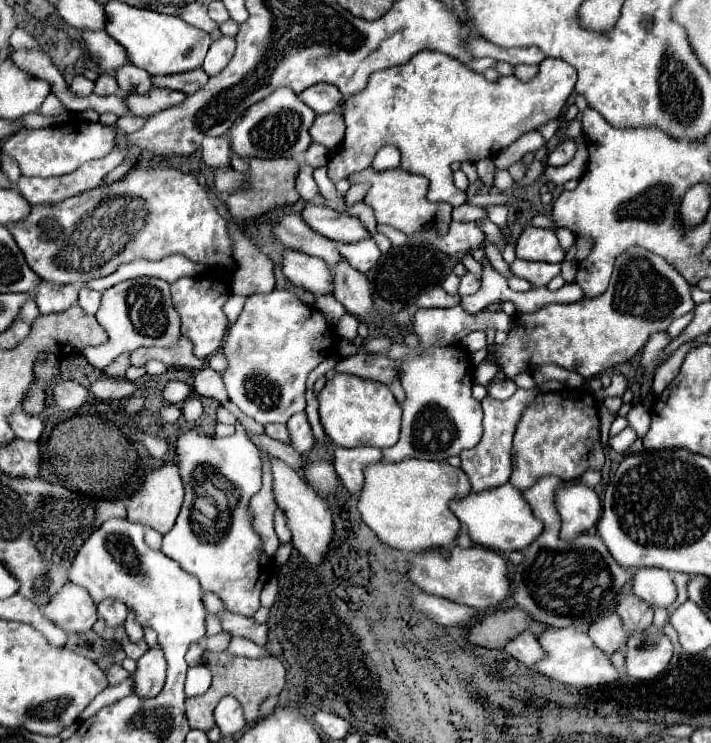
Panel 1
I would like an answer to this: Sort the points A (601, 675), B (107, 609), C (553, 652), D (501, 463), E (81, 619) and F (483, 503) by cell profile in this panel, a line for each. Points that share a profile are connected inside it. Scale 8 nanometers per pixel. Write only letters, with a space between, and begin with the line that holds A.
A C
B
D
E
F

